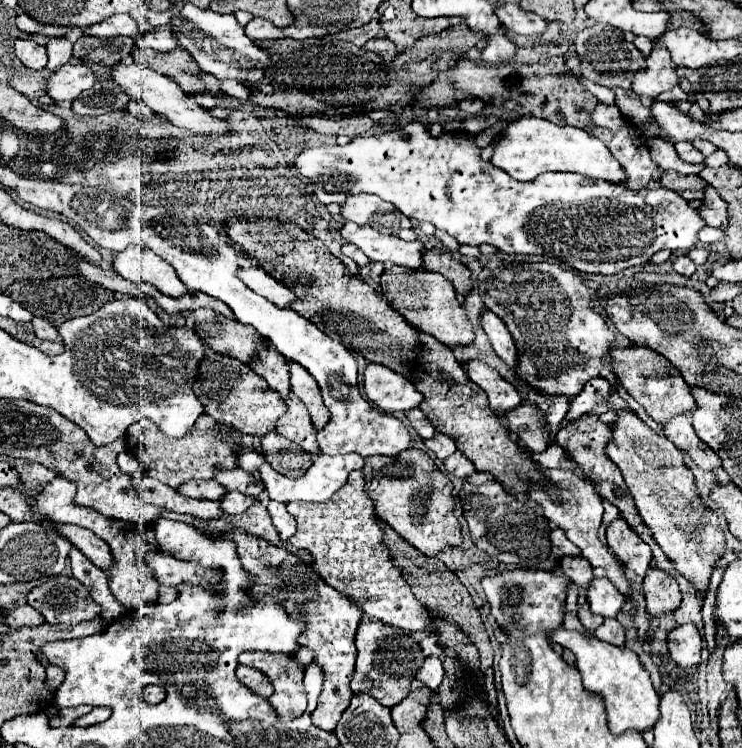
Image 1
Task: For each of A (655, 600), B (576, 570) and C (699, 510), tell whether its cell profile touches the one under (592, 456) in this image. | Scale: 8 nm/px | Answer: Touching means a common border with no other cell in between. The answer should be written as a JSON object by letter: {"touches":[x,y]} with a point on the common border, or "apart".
{"A":"apart","B":"apart","C":{"touches":[622,476]}}

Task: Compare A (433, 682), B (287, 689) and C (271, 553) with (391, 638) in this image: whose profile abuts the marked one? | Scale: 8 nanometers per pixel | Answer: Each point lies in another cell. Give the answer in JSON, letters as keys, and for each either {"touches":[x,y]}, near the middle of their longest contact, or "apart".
{"A":{"touches":[418,670]},"B":"apart","C":{"touches":[355,655]}}

